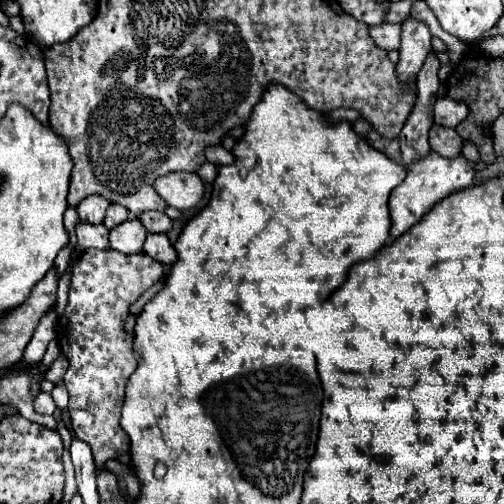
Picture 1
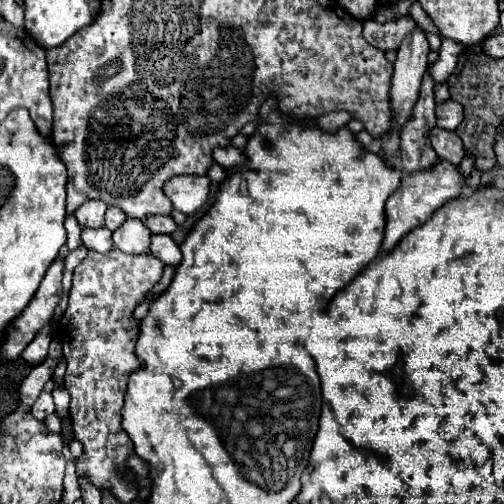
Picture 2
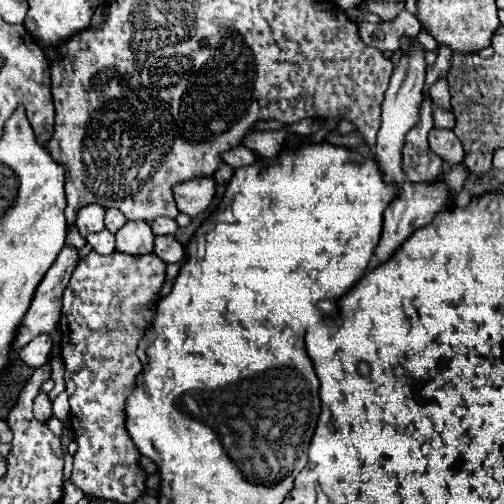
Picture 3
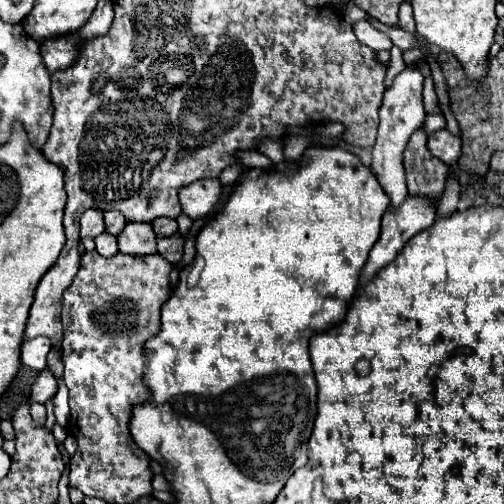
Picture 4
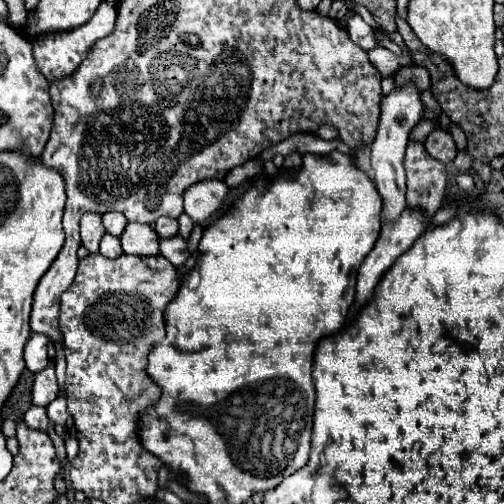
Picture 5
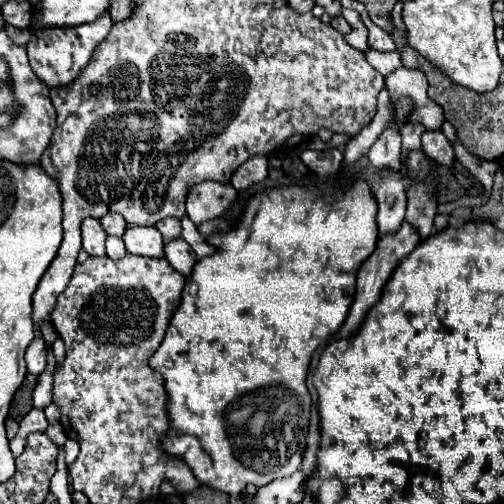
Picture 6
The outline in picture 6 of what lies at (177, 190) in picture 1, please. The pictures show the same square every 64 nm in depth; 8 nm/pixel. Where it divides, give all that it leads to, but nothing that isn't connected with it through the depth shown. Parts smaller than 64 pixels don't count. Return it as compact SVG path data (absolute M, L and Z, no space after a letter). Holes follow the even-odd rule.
M200 182L196 184L186 198L186 214L188 218L200 226L202 222L222 218L228 208L236 202L238 190L230 184L220 182Z

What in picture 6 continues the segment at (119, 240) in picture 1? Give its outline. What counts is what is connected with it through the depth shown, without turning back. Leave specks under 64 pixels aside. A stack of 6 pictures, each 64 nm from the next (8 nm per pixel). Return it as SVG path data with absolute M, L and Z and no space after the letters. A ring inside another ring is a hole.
M128 226L122 240L130 254L148 256L148 258L164 258L164 238L156 228Z

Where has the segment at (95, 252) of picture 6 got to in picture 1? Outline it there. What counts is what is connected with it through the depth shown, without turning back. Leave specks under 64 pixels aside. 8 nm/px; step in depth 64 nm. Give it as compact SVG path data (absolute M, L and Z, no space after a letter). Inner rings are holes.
M88 196L78 204L78 216L82 222L88 224L102 224L106 208L108 208L108 200L104 200L102 196Z

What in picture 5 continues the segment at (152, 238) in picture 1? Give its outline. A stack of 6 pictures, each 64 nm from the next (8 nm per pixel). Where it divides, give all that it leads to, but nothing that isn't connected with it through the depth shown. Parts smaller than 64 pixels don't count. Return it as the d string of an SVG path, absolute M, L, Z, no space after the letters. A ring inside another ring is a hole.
M174 236L168 240L160 240L160 254L174 264L176 268L182 268L186 264L186 260L190 258L190 250L188 250L188 242L182 236Z

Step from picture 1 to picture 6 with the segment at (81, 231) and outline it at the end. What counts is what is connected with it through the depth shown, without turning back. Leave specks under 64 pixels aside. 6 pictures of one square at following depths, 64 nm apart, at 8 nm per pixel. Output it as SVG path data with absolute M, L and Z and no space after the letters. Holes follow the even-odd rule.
M108 238L106 240L106 256L112 258L112 260L120 260L128 254L122 238Z

